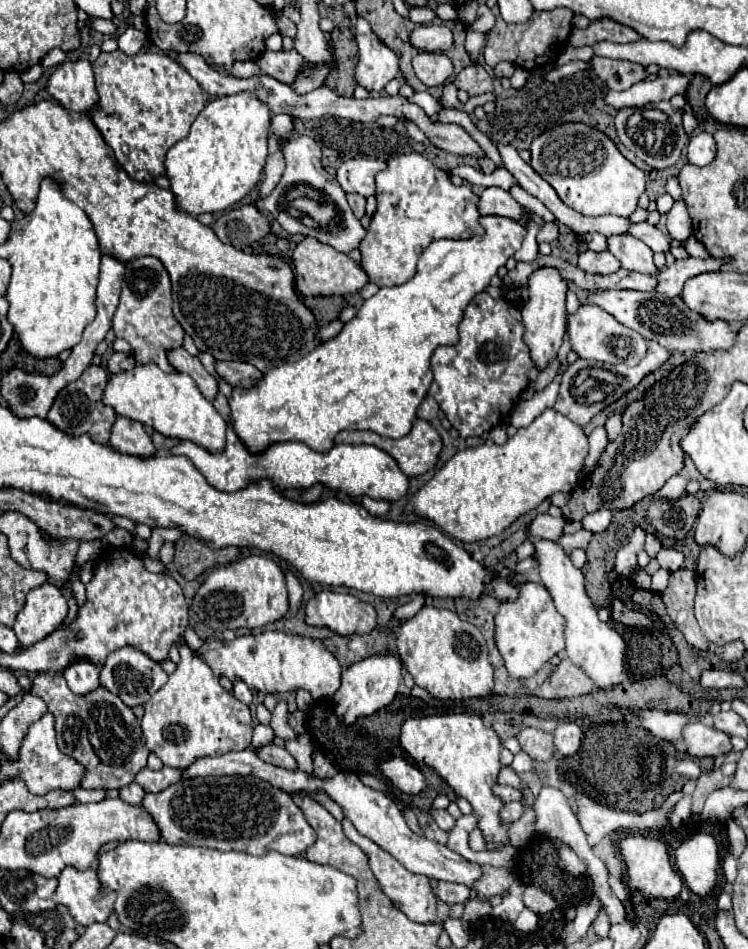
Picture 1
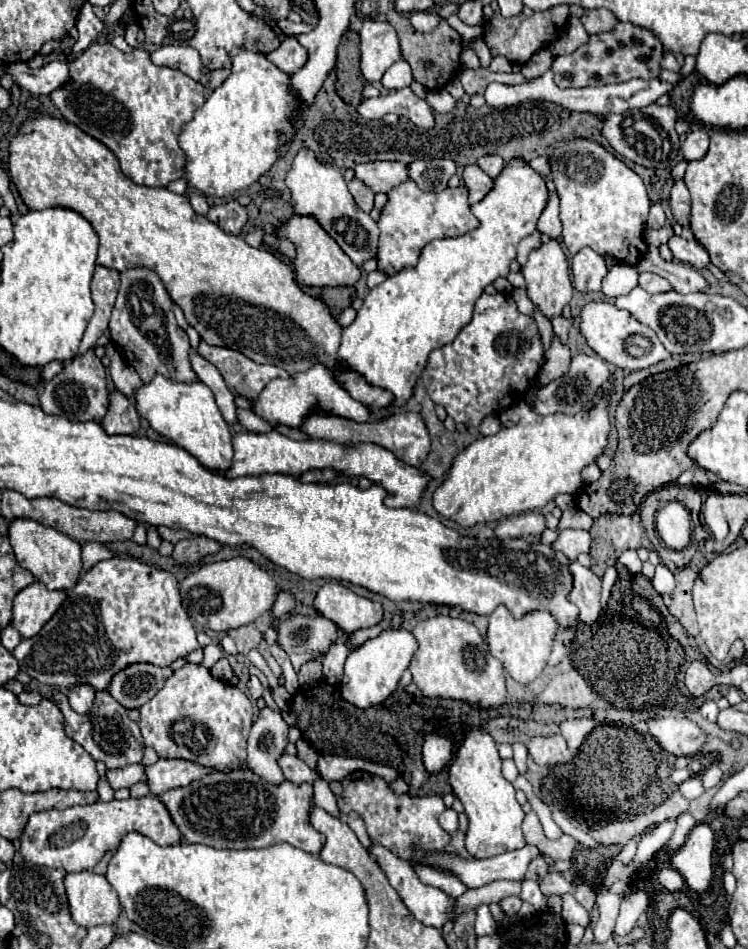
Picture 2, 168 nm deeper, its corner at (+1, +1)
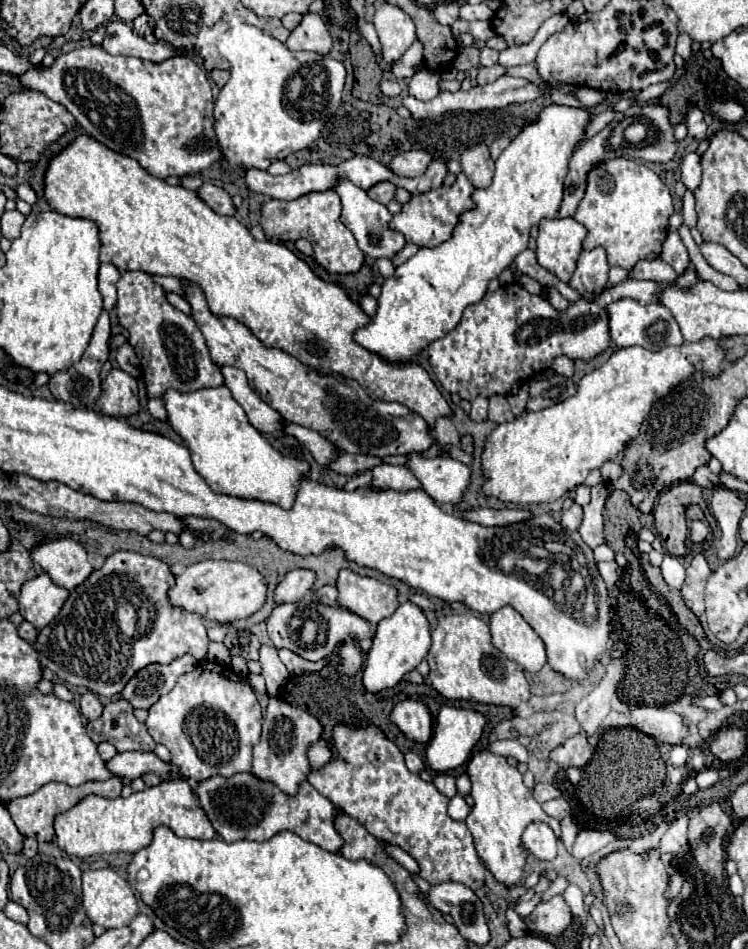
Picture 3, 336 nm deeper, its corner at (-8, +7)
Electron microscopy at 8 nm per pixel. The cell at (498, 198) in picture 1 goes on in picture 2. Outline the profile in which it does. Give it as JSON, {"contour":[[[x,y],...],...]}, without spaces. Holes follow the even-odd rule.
{"contour":[[[465,166],[463,182],[469,188],[469,204],[481,202],[495,186],[495,180],[491,180],[479,166]]]}

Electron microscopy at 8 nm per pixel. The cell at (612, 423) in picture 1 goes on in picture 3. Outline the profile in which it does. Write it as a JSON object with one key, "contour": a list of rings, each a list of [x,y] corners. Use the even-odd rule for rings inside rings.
{"contour":[[[610,460],[610,462],[604,462],[604,464],[602,464],[600,472],[602,472],[604,482],[612,482],[612,480],[618,480],[618,478],[622,476],[622,466],[620,466],[618,462]]]}

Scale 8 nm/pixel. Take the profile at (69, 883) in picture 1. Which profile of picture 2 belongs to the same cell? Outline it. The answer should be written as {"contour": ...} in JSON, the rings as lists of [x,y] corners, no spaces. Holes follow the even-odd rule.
{"contour":[[[95,872],[67,874],[65,888],[71,916],[79,926],[91,928],[99,924],[113,924],[121,914],[117,892],[105,876]]]}

